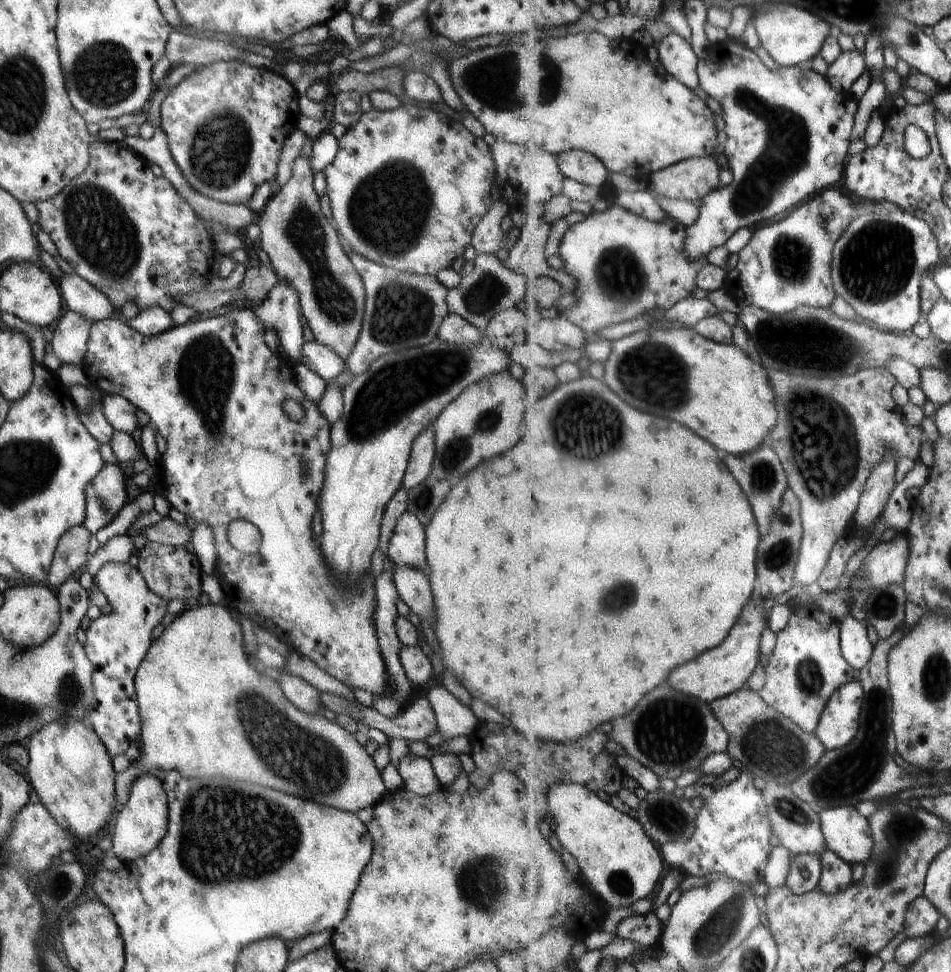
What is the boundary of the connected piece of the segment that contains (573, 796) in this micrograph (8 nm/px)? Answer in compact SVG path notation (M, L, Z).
M546 783L545 812L550 819L550 832L559 836L564 848L570 852L580 862L582 873L596 890L597 897L604 901L606 908L626 908L634 907L639 900L644 900L654 895L654 890L658 888L665 878L667 864L663 852L648 836L647 829L640 822L639 818L625 812L620 812L611 802L605 802L598 796L597 791L589 786L580 783Z

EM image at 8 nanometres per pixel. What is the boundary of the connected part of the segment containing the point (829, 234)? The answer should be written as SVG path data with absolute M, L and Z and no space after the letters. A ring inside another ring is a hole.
M830 188L806 204L800 205L785 219L756 230L752 242L739 254L740 273L736 281L747 296L746 303L783 315L794 313L799 307L830 308L838 296L832 268L835 248L842 239L842 234L854 221L854 206L850 196L838 188Z

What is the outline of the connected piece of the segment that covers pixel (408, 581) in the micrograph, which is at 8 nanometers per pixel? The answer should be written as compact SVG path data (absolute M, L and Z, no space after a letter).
M398 566L394 570L392 582L396 586L399 598L401 598L414 614L432 623L436 620L434 614L434 596L430 590L427 575L418 568L410 566Z

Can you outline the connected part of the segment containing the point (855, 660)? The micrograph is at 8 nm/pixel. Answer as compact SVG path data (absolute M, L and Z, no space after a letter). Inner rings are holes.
M852 615L842 622L842 630L844 656L854 668L864 670L871 663L875 651L867 625Z

